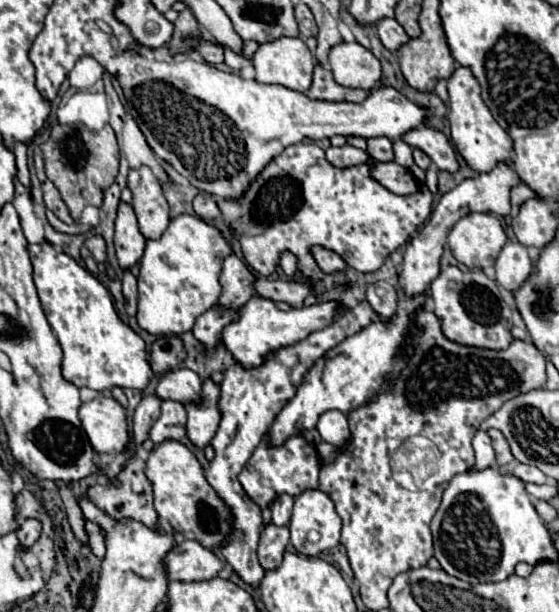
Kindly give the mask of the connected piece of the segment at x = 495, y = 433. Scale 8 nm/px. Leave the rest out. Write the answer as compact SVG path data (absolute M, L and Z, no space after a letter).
M489 428L487 434L493 440L493 448L495 448L495 454L497 454L497 464L499 466L511 464L513 462L513 454L511 454L511 448L507 446L507 440L503 438L503 434L499 430L495 430L495 428Z

